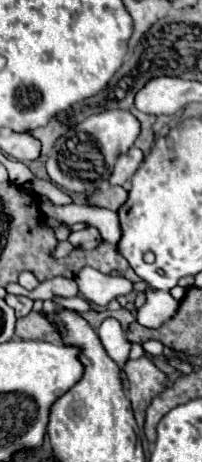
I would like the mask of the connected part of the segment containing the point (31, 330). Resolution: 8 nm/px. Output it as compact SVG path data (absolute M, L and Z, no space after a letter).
M36 311L26 315L24 319L18 319L16 333L22 339L38 339L38 341L50 341L50 343L60 343L62 341L62 335L54 327L54 323L46 315L36 313Z

